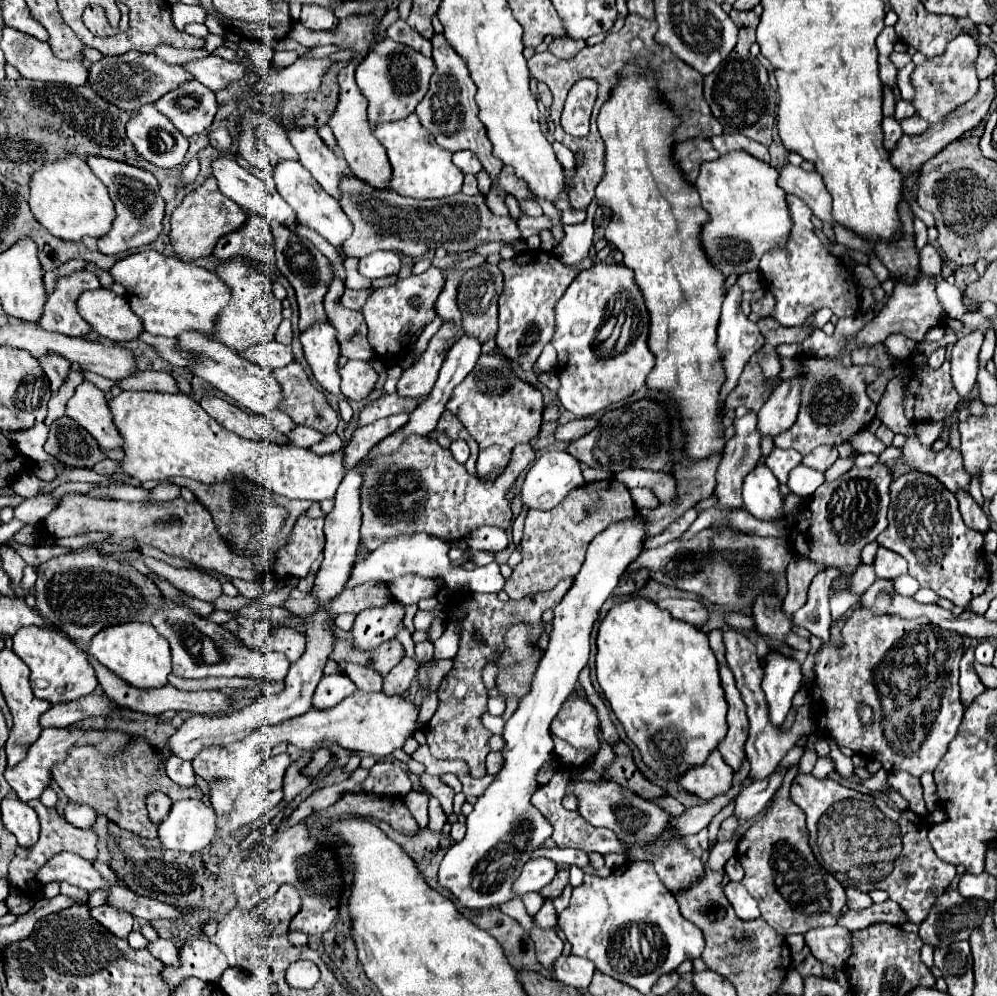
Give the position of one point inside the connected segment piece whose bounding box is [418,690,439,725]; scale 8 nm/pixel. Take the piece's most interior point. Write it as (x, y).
(429, 705)

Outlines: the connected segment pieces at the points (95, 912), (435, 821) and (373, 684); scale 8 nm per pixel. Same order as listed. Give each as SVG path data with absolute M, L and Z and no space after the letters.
M100 905L100 907L92 907L92 917L104 925L110 933L114 933L116 937L128 937L128 933L132 931L132 923L134 917L130 913L124 913L112 905Z
M430 797L430 825L428 825L430 831L442 831L442 827L444 827L446 821L448 819L446 819L446 815L444 815L438 799Z
M338 663L340 669L356 683L362 691L380 691L382 689L382 675L372 667L356 665L356 663Z

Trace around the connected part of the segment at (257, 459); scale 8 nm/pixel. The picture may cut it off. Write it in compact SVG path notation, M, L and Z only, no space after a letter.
M122 391L108 405L114 415L114 423L126 441L126 457L120 463L120 471L136 477L138 481L190 477L206 485L216 485L236 477L246 477L248 481L288 499L324 501L334 497L334 491L344 477L344 451L320 457L310 449L296 445L244 439L224 429L200 407L200 403L184 393Z

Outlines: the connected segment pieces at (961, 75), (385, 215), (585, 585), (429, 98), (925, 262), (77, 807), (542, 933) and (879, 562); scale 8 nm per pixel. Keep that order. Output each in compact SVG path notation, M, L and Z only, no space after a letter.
M958 35L954 37L942 55L928 57L922 65L916 65L916 69L910 75L910 83L916 91L912 105L916 109L916 115L926 119L928 123L944 121L956 107L970 101L978 91L978 77L976 77L976 63L978 57L978 43L970 35Z
M346 175L346 183L342 183L340 205L354 225L354 233L342 249L348 257L356 259L384 249L420 257L436 247L444 247L448 253L462 253L472 251L482 243L500 241L514 245L522 241L516 221L512 217L494 215L486 207L482 195L468 197L458 193L446 199L420 201L396 195L394 191L374 191L372 187L366 187L366 183Z
M638 517L612 523L590 543L586 561L576 575L574 585L564 595L562 603L554 607L556 617L548 649L544 651L530 691L522 697L522 703L504 729L504 767L496 775L494 783L476 801L474 811L466 817L466 837L446 851L438 869L438 885L448 889L468 909L498 907L500 903L512 899L512 883L520 869L530 859L530 853L538 847L538 843L548 839L552 833L546 817L530 805L530 797L538 789L536 773L548 759L552 759L554 753L550 723L558 715L566 697L576 689L578 673L588 663L590 633L600 607L610 597L628 563L642 551L642 541L644 521Z
M434 35L432 37L432 45L434 45L434 63L436 63L436 71L430 79L430 89L426 93L426 97L418 103L416 107L416 115L420 117L420 121L424 123L424 127L436 137L438 145L448 149L450 153L456 153L456 151L472 151L484 165L484 171L490 175L492 180L492 186L490 193L486 195L486 203L492 207L494 213L498 215L508 215L508 207L504 203L506 199L506 191L500 189L497 184L498 173L502 169L502 161L496 159L492 155L492 147L490 147L490 141L486 139L486 129L482 125L482 121L478 119L478 107L474 103L474 93L476 93L476 87L470 79L470 73L466 71L466 63L464 59L450 47L450 43L446 43L446 37L444 35Z
M926 245L920 251L920 265L926 275L940 275L942 273L942 257L938 255L938 251L932 245Z
M68 803L68 807L66 807L66 811L64 811L64 817L66 817L66 821L68 823L72 823L72 825L76 825L76 827L82 827L82 829L88 829L88 827L92 827L94 823L96 823L96 817L98 817L98 813L96 813L96 809L92 809L90 805L80 805L80 803Z
M538 925L532 927L530 937L536 943L536 959L542 963L542 967L552 971L554 959L562 953L562 939L556 935L554 929L540 929Z
M880 547L878 555L876 555L876 561L874 561L874 571L880 579L894 579L898 575L904 575L908 571L908 565L906 565L904 557L896 555L890 549Z

